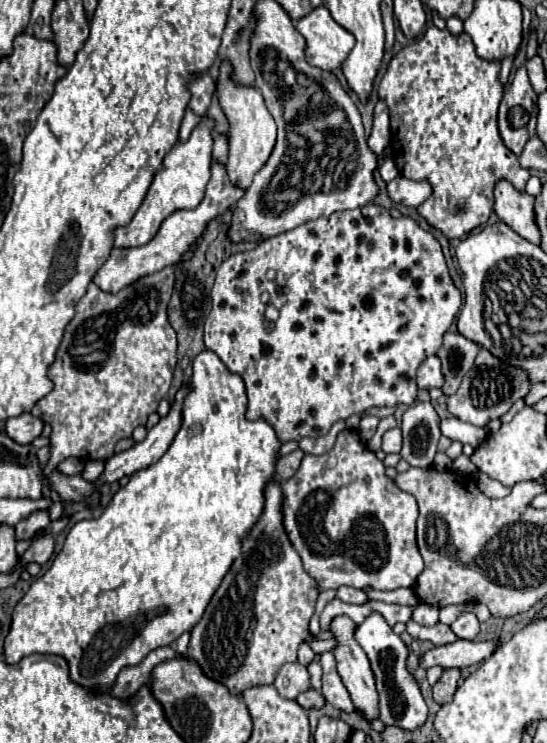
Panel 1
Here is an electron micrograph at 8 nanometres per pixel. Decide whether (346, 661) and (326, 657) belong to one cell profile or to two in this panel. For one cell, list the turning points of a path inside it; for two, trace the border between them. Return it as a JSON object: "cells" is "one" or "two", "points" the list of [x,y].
{"cells":"two","points":[[332,651],[333,655],[335,655],[337,673],[341,677],[343,685],[349,691],[355,710]]}

